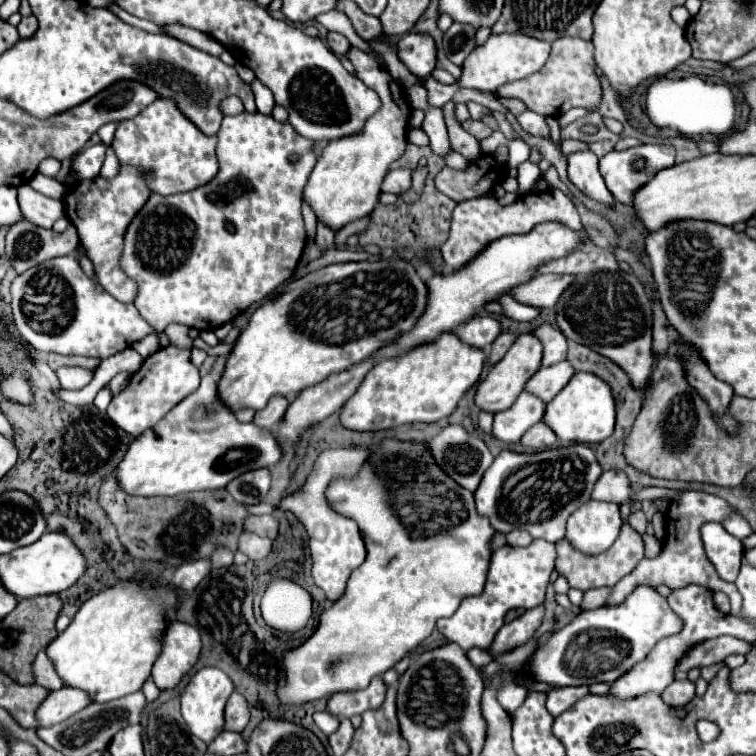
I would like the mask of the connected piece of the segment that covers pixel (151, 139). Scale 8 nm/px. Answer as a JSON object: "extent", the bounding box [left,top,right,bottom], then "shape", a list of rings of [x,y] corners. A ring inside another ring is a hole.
{"extent":[112,100,220,196],"shape":[[[156,100],[146,106],[138,116],[122,120],[116,128],[112,150],[120,164],[140,168],[148,188],[156,194],[170,196],[178,192],[190,192],[208,184],[220,170],[216,158],[218,136],[204,136],[194,124],[176,108],[174,100]]]}

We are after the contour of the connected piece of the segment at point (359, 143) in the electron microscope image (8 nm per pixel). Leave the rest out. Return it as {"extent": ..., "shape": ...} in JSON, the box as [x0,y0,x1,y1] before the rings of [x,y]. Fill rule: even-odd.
{"extent":[302,48,410,232],"shape":[[[350,48],[348,58],[356,68],[356,76],[366,86],[378,92],[382,108],[368,120],[362,134],[328,142],[304,188],[302,200],[312,208],[316,218],[322,224],[328,224],[328,228],[332,228],[334,232],[338,232],[348,222],[368,216],[378,204],[380,186],[388,172],[388,166],[404,152],[406,126],[410,116],[410,104],[406,100],[404,88],[372,56],[364,54],[358,48]]]}

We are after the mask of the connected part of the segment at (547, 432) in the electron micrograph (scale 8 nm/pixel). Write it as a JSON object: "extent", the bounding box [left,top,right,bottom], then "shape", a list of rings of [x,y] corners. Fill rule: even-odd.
{"extent":[520,422,558,450],"shape":[[[544,422],[534,424],[534,426],[522,436],[522,440],[520,440],[522,446],[532,448],[532,450],[548,450],[548,448],[556,446],[556,442],[558,442],[556,434],[554,434]]]}

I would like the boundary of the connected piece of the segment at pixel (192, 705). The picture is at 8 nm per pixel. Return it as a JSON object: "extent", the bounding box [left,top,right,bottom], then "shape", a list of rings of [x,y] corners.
{"extent":[180,666,234,744],"shape":[[[206,666],[202,670],[198,670],[194,676],[190,676],[180,702],[182,702],[182,718],[188,724],[188,730],[198,736],[200,740],[204,740],[206,744],[210,740],[214,740],[224,726],[224,704],[228,700],[228,696],[234,692],[234,684],[232,680],[218,668]]]}

